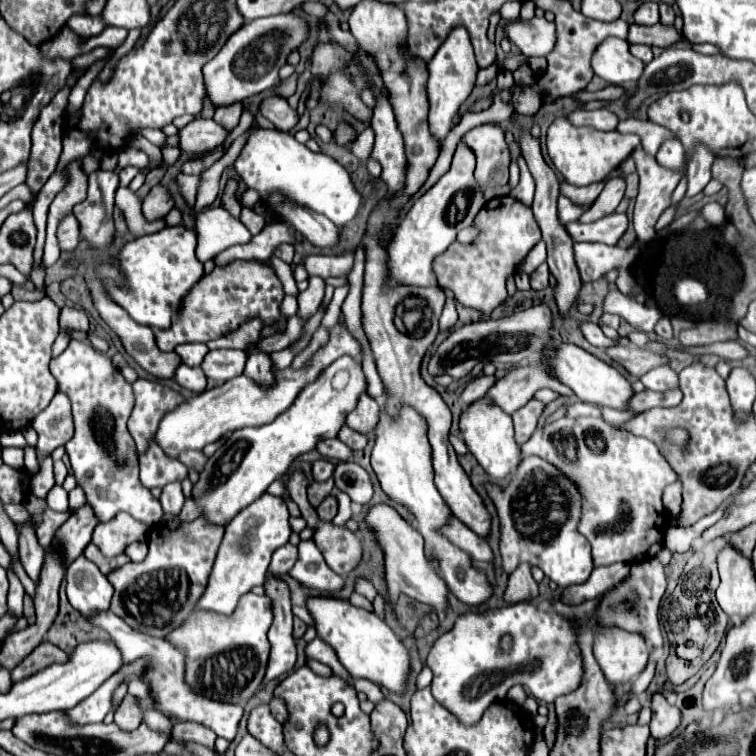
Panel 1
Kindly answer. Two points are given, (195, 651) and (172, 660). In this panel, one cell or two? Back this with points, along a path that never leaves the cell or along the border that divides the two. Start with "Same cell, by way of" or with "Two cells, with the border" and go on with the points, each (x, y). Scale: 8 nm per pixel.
Two cells, with the border (168, 638), (173, 647), (176, 647), (185, 654), (185, 681), (189, 684), (189, 687), (192, 687), (198, 694), (202, 694), (206, 698), (243, 705)

